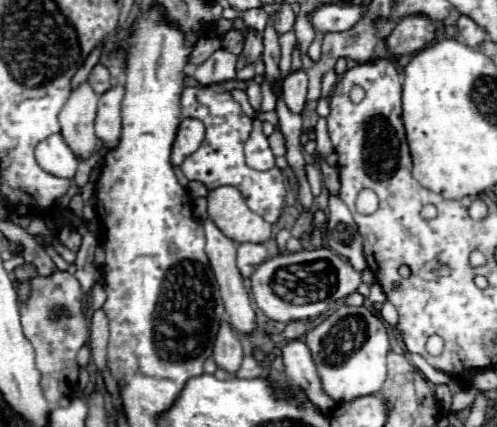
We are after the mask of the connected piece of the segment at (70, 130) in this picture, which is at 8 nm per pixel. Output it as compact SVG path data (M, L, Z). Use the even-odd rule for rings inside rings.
M81 83L69 95L63 111L59 113L61 135L69 145L69 149L79 157L79 161L89 159L95 153L99 141L93 131L97 101L99 95L89 87L89 83Z

